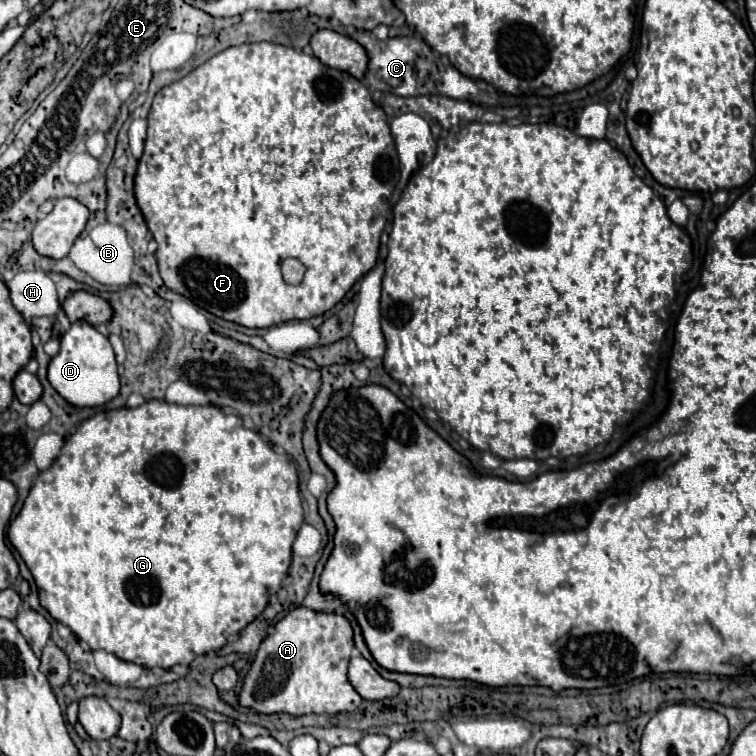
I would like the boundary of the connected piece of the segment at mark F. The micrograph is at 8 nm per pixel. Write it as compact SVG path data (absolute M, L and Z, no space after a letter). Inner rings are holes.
M258 42L222 50L220 54L212 56L202 66L194 68L190 74L162 88L154 96L152 110L148 114L148 136L144 142L144 154L138 162L136 172L136 200L140 210L144 212L146 224L154 240L158 242L158 268L164 284L170 290L186 296L196 306L208 310L218 318L230 320L246 328L270 328L288 320L308 320L328 312L346 296L346 292L354 286L358 278L362 278L374 268L378 260L380 234L386 224L384 210L398 180L400 162L386 112L380 104L372 100L360 80L352 78L348 72L322 64L318 58L308 56L302 50ZM288 256L300 258L306 266L306 274L300 286L288 286L282 280L280 262Z

